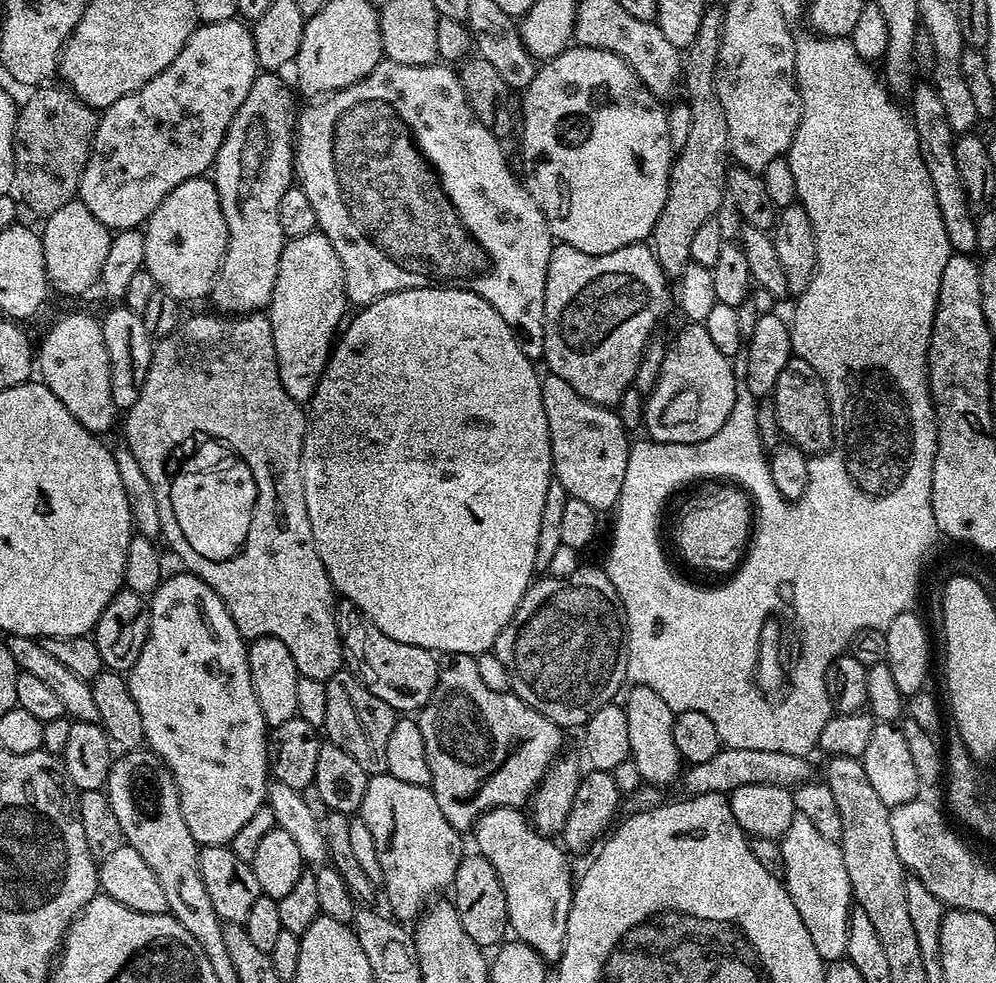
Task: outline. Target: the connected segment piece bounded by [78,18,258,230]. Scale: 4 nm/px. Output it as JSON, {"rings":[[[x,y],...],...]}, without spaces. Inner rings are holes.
{"rings":[[[243,19],[226,22],[201,23],[190,34],[182,54],[162,70],[146,86],[118,98],[116,108],[103,109],[99,124],[93,134],[89,158],[82,170],[78,199],[84,203],[98,222],[109,230],[140,228],[151,218],[159,204],[176,186],[187,179],[203,177],[216,161],[226,130],[250,86],[258,74],[252,28]]]}

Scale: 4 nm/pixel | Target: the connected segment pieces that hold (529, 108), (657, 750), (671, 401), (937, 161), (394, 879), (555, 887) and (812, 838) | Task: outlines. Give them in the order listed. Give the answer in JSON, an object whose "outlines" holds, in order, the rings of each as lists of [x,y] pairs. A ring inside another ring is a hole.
{"outlines":[[[[580,45],[570,46],[554,58],[547,59],[537,69],[534,78],[523,89],[521,96],[523,98],[520,98],[520,123],[522,122],[520,152],[524,155],[522,183],[534,198],[534,202],[538,202],[553,237],[559,243],[574,246],[574,250],[582,250],[582,254],[591,256],[610,254],[614,250],[622,250],[622,246],[647,241],[662,212],[663,203],[666,202],[668,175],[671,174],[674,153],[670,146],[667,109],[664,106],[662,108],[663,103],[643,86],[641,80],[634,74],[633,68],[612,51]]],[[[637,684],[629,687],[628,701],[622,707],[626,714],[626,723],[630,726],[631,760],[638,766],[641,781],[648,786],[665,786],[681,779],[682,761],[680,751],[674,742],[674,718],[676,713],[662,702],[659,694],[654,694],[650,686]]],[[[688,322],[683,326],[667,345],[657,384],[643,401],[645,433],[657,444],[697,444],[718,434],[738,403],[733,361],[714,346],[703,323]]],[[[916,82],[913,83],[910,93],[910,101],[912,100],[912,112],[910,108],[910,119],[914,127],[916,127],[916,133],[918,134],[918,146],[920,147],[920,153],[922,154],[922,162],[926,162],[926,171],[930,173],[930,182],[934,182],[934,194],[938,198],[938,210],[942,214],[942,222],[946,226],[946,238],[952,243],[953,249],[960,254],[972,254],[977,251],[976,247],[976,216],[974,215],[974,209],[971,204],[968,203],[966,198],[966,190],[962,186],[962,178],[958,178],[958,162],[954,162],[954,150],[952,149],[952,141],[954,139],[954,133],[948,124],[946,118],[946,109],[942,107],[942,98],[938,98],[938,90],[935,84],[931,82]]],[[[389,774],[380,775],[380,786],[366,786],[358,816],[366,822],[370,835],[374,837],[374,850],[378,850],[380,874],[385,883],[384,892],[388,895],[388,904],[392,907],[391,915],[400,922],[415,921],[429,901],[443,893],[440,892],[443,888],[444,891],[451,889],[454,874],[466,854],[466,848],[460,841],[462,832],[446,820],[431,787],[411,785]]],[[[519,807],[494,808],[483,813],[474,825],[475,851],[491,862],[502,882],[508,927],[515,939],[526,942],[547,963],[554,964],[565,948],[574,876],[572,880],[572,868],[568,865],[565,849],[555,839],[537,832],[529,817],[522,813]]],[[[797,814],[790,822],[790,830],[786,830],[786,834],[780,837],[778,845],[785,862],[782,883],[788,889],[794,907],[798,909],[798,915],[802,917],[802,923],[810,933],[814,950],[818,950],[818,954],[826,962],[845,959],[854,901],[839,843],[823,836],[807,818]]]]}

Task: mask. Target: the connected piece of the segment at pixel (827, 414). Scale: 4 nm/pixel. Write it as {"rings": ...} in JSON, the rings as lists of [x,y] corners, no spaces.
{"rings":[[[793,355],[778,375],[777,384],[770,395],[772,412],[776,415],[776,424],[787,443],[793,444],[805,454],[819,454],[832,447],[834,433],[832,431],[832,406],[828,402],[826,386],[810,366],[802,358]]]}

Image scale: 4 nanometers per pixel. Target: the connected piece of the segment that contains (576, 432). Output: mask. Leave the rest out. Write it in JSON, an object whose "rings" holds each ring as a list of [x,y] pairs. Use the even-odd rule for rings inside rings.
{"rings":[[[551,374],[541,379],[538,404],[548,415],[555,480],[566,486],[569,497],[586,502],[597,513],[615,509],[622,494],[622,478],[626,478],[630,447],[623,422],[612,413],[615,411],[582,398],[570,382],[562,382],[562,378]]]}

